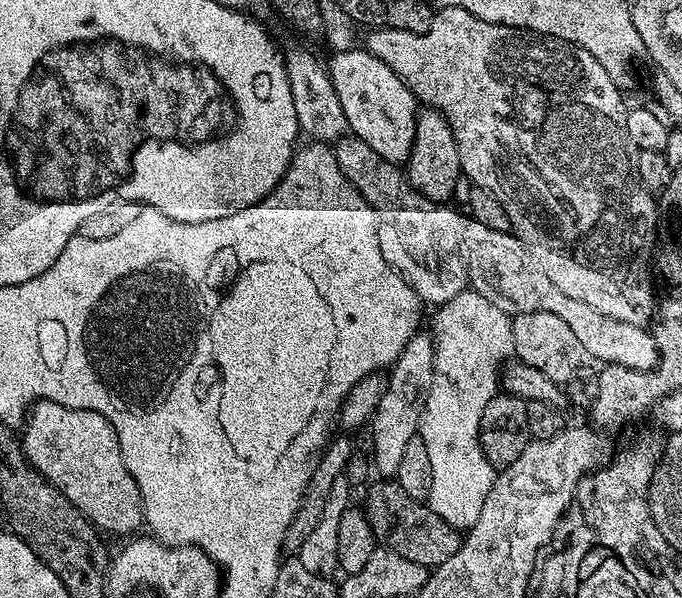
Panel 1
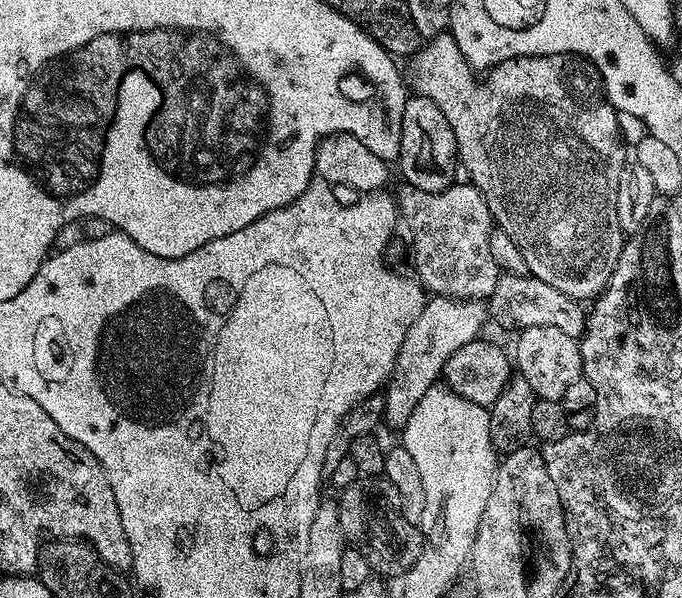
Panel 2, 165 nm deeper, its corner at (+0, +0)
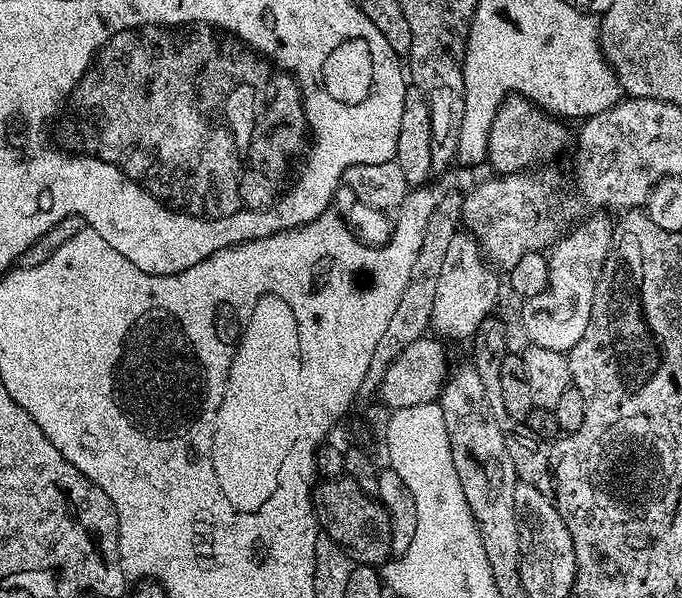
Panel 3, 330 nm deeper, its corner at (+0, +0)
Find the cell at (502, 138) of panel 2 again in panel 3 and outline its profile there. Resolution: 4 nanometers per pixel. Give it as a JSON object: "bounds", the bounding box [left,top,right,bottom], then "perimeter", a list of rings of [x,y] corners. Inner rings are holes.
{"bounds":[488,94,568,174],"perimeter":[[[513,94],[507,100],[500,103],[500,109],[496,112],[496,117],[490,130],[488,139],[488,159],[489,165],[493,164],[497,168],[497,173],[509,174],[512,172],[522,172],[535,169],[543,160],[552,160],[568,144],[568,128],[563,119],[549,114],[543,108],[535,105],[522,95]]]}

